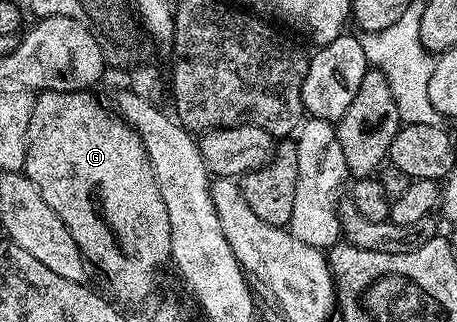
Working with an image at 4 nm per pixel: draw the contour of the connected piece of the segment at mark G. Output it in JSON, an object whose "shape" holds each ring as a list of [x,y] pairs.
{"shape":[[[43,91],[35,97],[29,119],[25,172],[33,183],[37,183],[45,203],[57,211],[61,223],[65,223],[84,257],[107,276],[115,292],[114,300],[139,305],[150,299],[163,264],[171,261],[169,211],[165,211],[165,199],[161,199],[161,191],[141,139],[122,117],[110,108],[107,110],[93,94],[91,91]]]}

